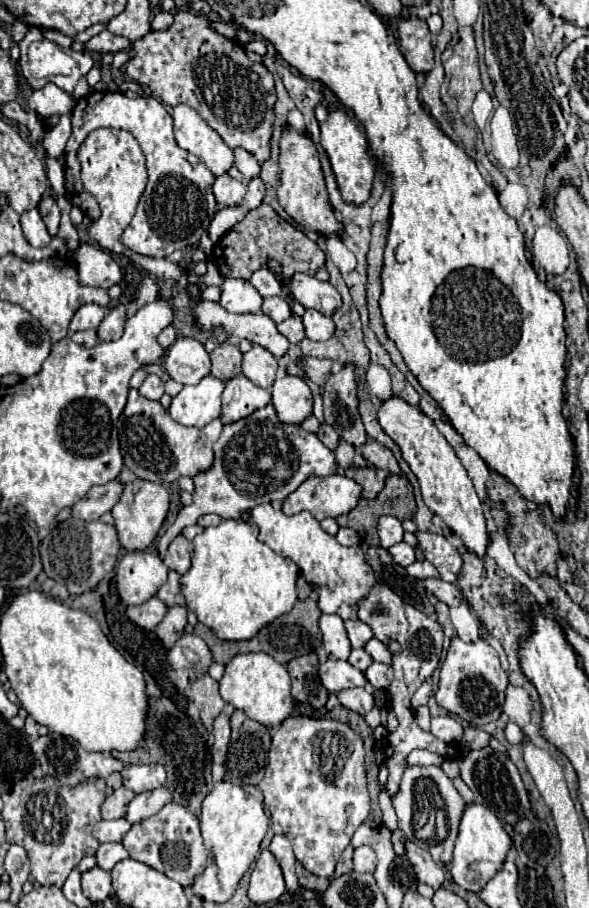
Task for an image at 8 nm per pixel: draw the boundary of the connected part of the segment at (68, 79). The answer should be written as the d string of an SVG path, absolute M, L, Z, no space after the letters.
M33 27L25 35L25 39L19 43L19 49L21 49L21 59L19 59L21 73L23 73L23 77L29 81L29 85L33 89L41 89L47 83L55 83L59 89L63 89L65 93L73 95L77 79L87 75L89 69L93 67L93 59L91 59L91 55L87 51L77 53L77 51L71 51L71 49L63 49L63 47L47 41L43 37L41 29L37 29L37 27Z

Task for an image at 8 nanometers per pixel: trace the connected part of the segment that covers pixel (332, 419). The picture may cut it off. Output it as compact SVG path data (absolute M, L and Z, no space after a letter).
M345 365L339 373L329 375L323 385L325 421L347 443L361 447L367 441L361 417L357 413L357 383L353 365Z

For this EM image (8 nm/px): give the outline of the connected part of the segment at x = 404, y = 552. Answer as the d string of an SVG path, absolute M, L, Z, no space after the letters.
M401 541L401 543L393 545L393 547L389 549L389 553L391 553L391 557L395 559L395 563L399 563L401 567L407 567L407 565L415 563L415 553L413 553L413 547L411 547L411 545L407 545L405 541Z

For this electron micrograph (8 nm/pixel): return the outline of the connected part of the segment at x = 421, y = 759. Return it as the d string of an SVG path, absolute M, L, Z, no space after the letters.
M415 749L409 757L407 757L407 763L409 765L441 765L443 763L443 759L441 759L441 755L435 755L435 753L431 753L431 751L423 751L423 749Z

